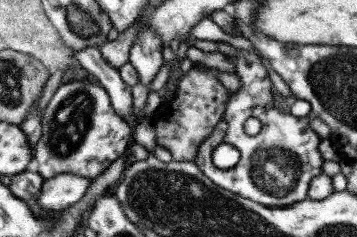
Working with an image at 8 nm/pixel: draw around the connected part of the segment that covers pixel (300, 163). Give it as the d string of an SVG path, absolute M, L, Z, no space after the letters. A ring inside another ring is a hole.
M236 49L236 51L239 58L233 59L237 63L237 70L234 73L239 76L243 85L237 93L230 95L224 119L213 129L213 133L203 143L199 143L198 157L195 157L193 162L206 177L211 179L212 183L261 205L286 206L303 201L308 197L311 181L319 175L323 175L322 164L324 159L318 148L322 138L311 129L307 117L294 117L290 113L282 113L273 107L274 98L271 92L274 92L274 87L266 68L255 53L239 49ZM221 143L229 143L241 152L239 163L231 169L218 169L212 161L213 150Z

